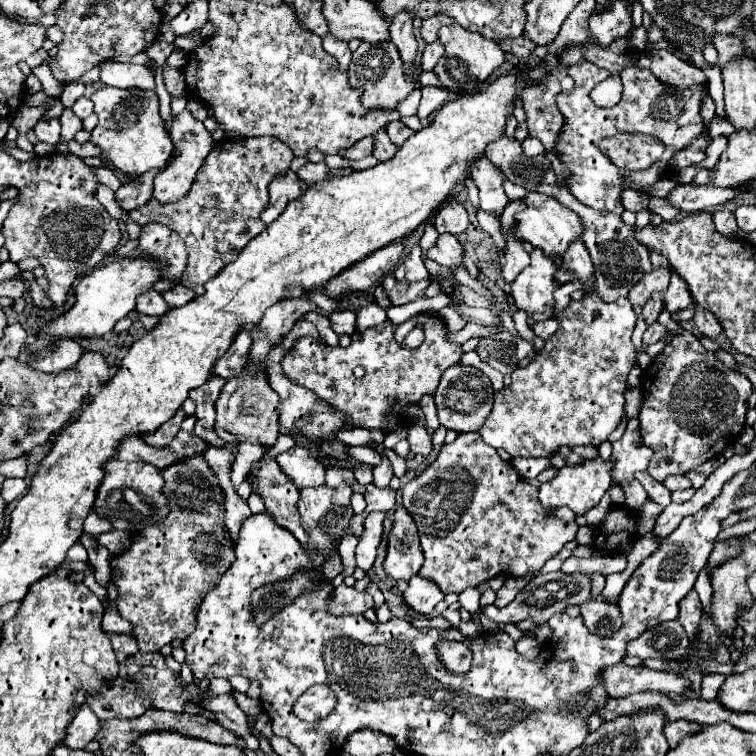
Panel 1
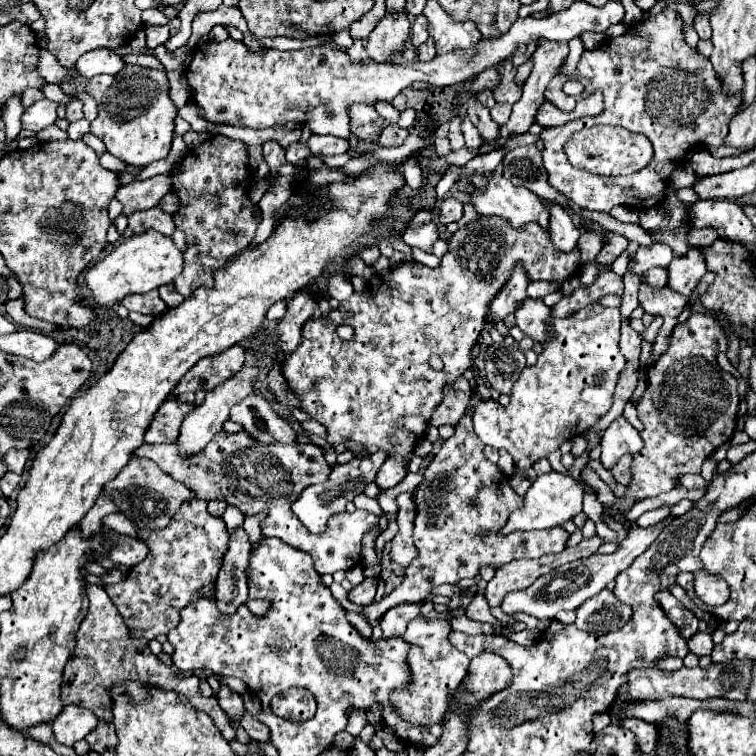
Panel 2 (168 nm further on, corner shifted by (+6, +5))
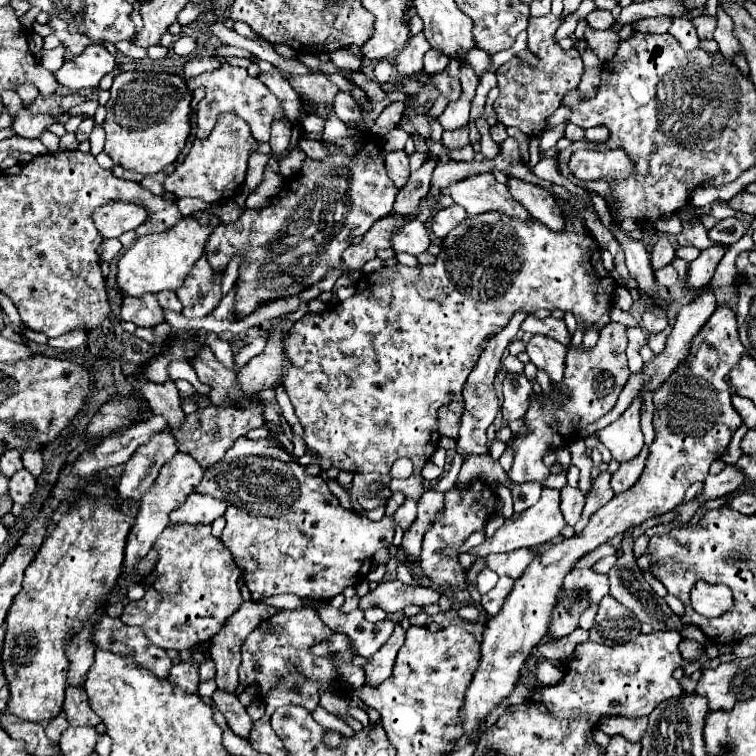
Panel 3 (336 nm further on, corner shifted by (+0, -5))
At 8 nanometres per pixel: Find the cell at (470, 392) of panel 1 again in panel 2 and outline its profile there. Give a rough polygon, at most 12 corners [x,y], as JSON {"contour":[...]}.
{"contour":[[459,376],[431,416],[431,426],[455,426],[465,416],[473,390]]}

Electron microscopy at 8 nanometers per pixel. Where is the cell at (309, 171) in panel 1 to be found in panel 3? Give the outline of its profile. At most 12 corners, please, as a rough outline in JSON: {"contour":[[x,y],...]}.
{"contour":[[301,148],[279,162],[283,178],[295,178],[299,166],[307,156]]}

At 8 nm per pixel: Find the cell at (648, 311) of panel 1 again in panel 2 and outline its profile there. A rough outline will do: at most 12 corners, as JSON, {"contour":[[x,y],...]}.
{"contour":[[651,268],[645,274],[649,288],[667,286],[667,270]]}

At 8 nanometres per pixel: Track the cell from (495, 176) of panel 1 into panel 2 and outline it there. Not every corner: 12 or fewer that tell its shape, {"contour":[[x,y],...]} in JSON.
{"contour":[[463,116],[463,136],[469,150],[479,150],[483,140],[471,120]]}

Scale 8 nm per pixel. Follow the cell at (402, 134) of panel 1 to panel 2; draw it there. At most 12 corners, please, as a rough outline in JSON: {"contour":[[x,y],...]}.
{"contour":[[395,124],[383,128],[379,144],[399,146],[409,136],[409,130]]}

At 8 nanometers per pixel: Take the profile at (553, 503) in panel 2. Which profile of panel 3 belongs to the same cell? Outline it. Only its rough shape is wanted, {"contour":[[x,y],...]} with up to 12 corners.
{"contour":[[543,488],[515,514],[471,548],[475,558],[529,548],[565,526],[559,490]]}

